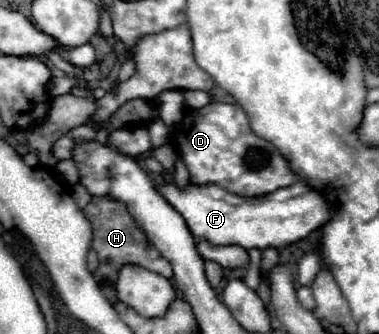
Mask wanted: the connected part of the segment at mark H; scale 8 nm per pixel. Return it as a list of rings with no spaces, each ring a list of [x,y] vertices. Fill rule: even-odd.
[[[93,198],[83,208],[83,214],[87,216],[87,220],[93,226],[93,248],[99,254],[99,268],[95,272],[97,282],[111,282],[113,284],[117,280],[119,268],[125,266],[125,264],[143,266],[143,268],[147,268],[151,272],[157,272],[165,278],[173,276],[171,264],[153,248],[153,244],[139,230],[139,226],[129,216],[129,212],[125,210],[123,204],[117,204],[115,200],[109,200],[109,198]]]

